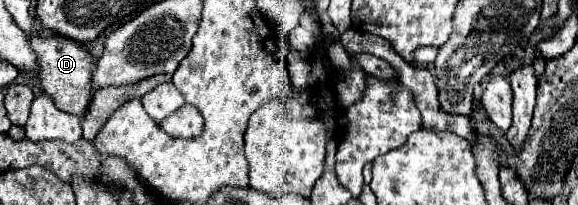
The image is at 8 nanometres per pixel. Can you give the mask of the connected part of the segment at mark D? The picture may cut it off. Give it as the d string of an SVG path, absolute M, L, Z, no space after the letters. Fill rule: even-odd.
M31 33L29 43L33 53L39 59L37 77L39 77L41 89L47 95L51 95L57 109L63 109L65 113L73 113L73 115L83 115L83 111L87 111L87 103L91 101L91 75L95 69L91 53L83 45L77 45L75 41L63 35Z

